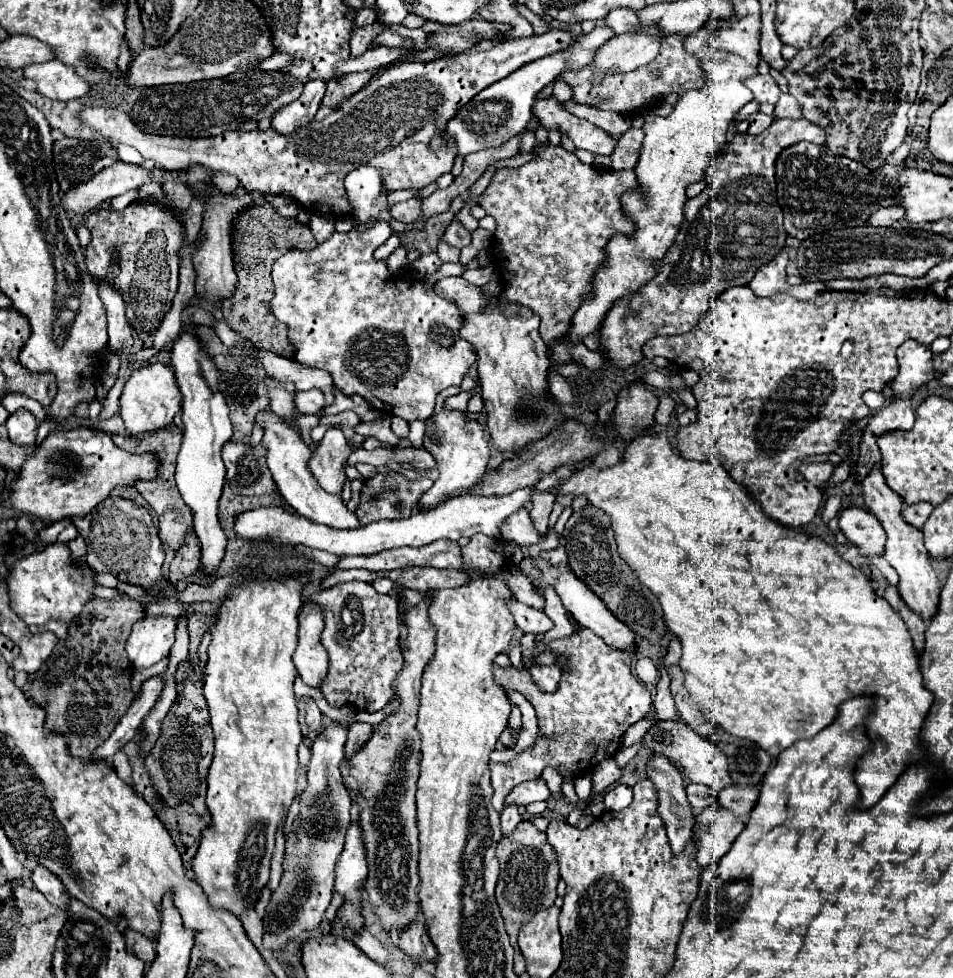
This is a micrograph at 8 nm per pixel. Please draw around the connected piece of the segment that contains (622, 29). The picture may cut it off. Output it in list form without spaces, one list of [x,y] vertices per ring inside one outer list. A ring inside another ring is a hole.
[[[618,8],[606,16],[606,26],[610,26],[616,34],[626,34],[638,24],[636,12],[630,8]]]

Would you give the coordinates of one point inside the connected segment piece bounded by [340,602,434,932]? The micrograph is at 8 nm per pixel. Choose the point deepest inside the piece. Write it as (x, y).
(381, 776)

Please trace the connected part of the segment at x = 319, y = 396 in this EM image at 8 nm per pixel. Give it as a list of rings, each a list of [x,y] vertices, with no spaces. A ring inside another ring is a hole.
[[[316,388],[294,394],[294,406],[302,414],[318,414],[324,408],[324,394]]]

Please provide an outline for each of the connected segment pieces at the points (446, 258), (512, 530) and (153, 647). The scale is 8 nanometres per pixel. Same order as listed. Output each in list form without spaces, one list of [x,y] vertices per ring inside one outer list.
[[[438,242],[438,256],[442,262],[458,262],[460,260],[460,250],[448,246],[446,242]]]
[[[518,510],[510,518],[506,518],[506,522],[502,522],[500,526],[500,534],[504,540],[514,540],[520,546],[530,546],[540,542],[540,534],[536,532],[532,518],[526,510]]]
[[[170,616],[142,618],[134,624],[126,642],[126,652],[134,668],[150,668],[168,656],[174,644],[176,620]]]

